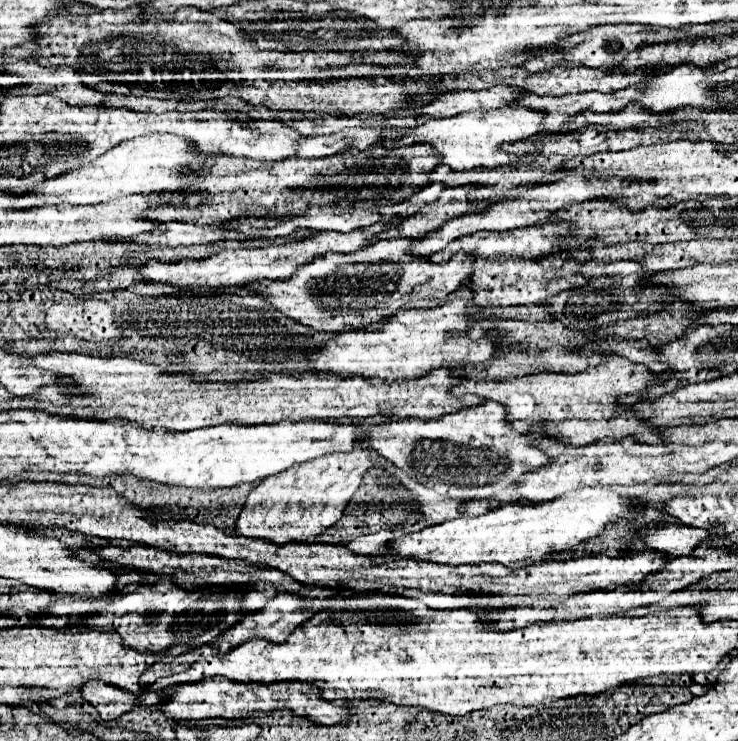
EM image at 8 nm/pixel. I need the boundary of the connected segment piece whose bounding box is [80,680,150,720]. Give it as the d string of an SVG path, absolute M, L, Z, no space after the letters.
M88 680L86 684L80 686L80 692L84 700L88 700L98 710L102 720L120 718L122 714L130 712L136 706L150 706L148 692L142 696L136 696L128 690L106 684L102 680Z

